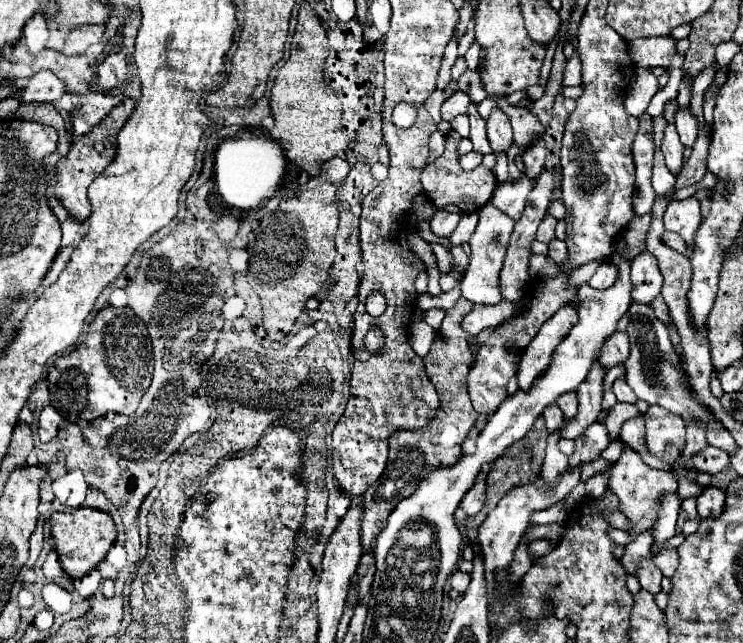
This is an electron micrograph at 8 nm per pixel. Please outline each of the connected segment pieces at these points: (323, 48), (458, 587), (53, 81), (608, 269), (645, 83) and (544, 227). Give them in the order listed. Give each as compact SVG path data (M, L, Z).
M303 3L297 13L297 29L291 41L291 55L277 71L275 85L271 89L271 113L275 127L269 135L281 143L289 161L305 169L309 175L317 175L321 163L341 155L349 137L341 131L341 101L323 79L323 65L329 55L329 43L321 19L313 9Z
M455 571L455 575L451 575L449 583L451 583L451 587L453 587L455 591L463 593L463 591L469 587L469 583L471 583L471 577L469 577L467 573L463 573L463 571Z
M43 69L39 71L37 75L33 75L27 83L27 87L23 87L19 91L21 99L27 103L27 101L45 101L45 103L53 103L57 99L61 99L65 95L67 87L65 83L53 75L53 71L49 69Z
M601 263L595 271L595 275L591 277L589 285L593 289L607 289L615 283L615 279L617 279L617 267L613 263Z
M637 69L633 85L625 95L625 111L633 117L641 117L647 111L647 105L655 93L657 93L657 77L651 71Z
M545 215L543 223L539 225L539 231L537 231L537 241L549 243L551 239L555 239L555 223L557 223L557 219L553 215Z

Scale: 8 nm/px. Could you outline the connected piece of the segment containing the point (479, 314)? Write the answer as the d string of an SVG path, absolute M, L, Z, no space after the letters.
M505 299L497 305L491 305L491 307L473 305L471 313L463 319L463 329L471 335L477 335L483 329L497 327L515 315L515 307L517 307L515 303L505 301Z

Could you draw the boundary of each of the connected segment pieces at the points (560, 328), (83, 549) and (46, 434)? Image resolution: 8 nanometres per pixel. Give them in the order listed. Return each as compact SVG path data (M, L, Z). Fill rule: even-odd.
M563 305L547 323L543 323L531 345L521 355L517 371L521 391L529 391L533 383L549 369L559 341L569 335L573 323L577 323L577 309L573 305Z
M79 507L73 513L53 513L51 535L55 539L55 551L59 555L59 563L65 575L69 579L83 579L91 569L95 569L103 561L103 557L115 543L117 529L111 515L97 509Z
M49 405L41 411L39 415L39 437L41 437L41 443L49 443L57 431L61 429L61 423L63 423L63 417Z

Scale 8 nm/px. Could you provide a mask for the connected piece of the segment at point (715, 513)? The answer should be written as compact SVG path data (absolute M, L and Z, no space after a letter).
M705 487L703 493L697 497L697 511L701 519L715 519L723 513L725 507L725 491L717 487Z

